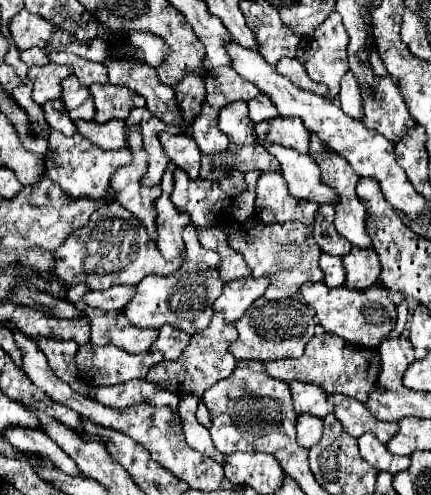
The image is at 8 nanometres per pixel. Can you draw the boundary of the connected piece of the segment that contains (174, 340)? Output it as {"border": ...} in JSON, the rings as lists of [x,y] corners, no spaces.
{"border":[[[165,325],[159,329],[159,335],[157,335],[157,341],[151,345],[151,353],[159,351],[163,353],[163,359],[177,359],[183,349],[189,345],[189,335],[187,333],[181,333],[181,329],[175,329],[171,325]]]}

